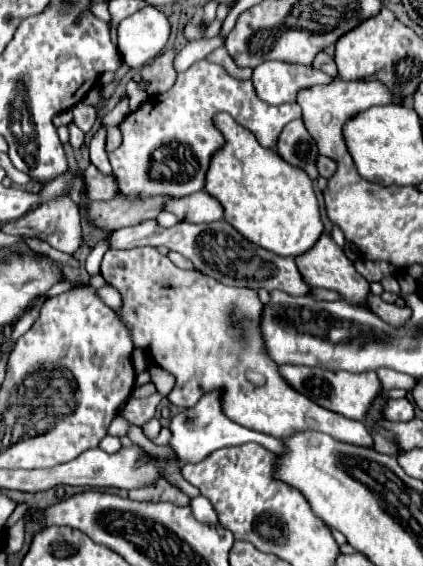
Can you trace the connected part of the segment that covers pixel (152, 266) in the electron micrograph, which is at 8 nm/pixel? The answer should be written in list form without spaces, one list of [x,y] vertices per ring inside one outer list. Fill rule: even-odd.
[[[138,246],[130,250],[108,250],[102,258],[100,272],[106,282],[110,282],[122,296],[122,306],[116,310],[120,322],[130,332],[130,338],[136,348],[146,350],[154,362],[176,376],[176,386],[170,392],[168,400],[176,406],[188,408],[194,406],[204,394],[204,390],[222,388],[224,390],[224,414],[228,414],[234,422],[240,422],[252,430],[270,434],[274,438],[290,438],[298,432],[324,432],[338,442],[346,442],[352,446],[374,448],[374,440],[364,422],[342,418],[332,410],[326,410],[312,402],[308,396],[292,390],[284,378],[276,374],[276,364],[270,358],[264,358],[264,350],[260,350],[260,326],[256,322],[262,314],[262,302],[258,300],[256,290],[226,286],[198,270],[180,270],[176,268],[168,256],[162,256],[152,246]]]

